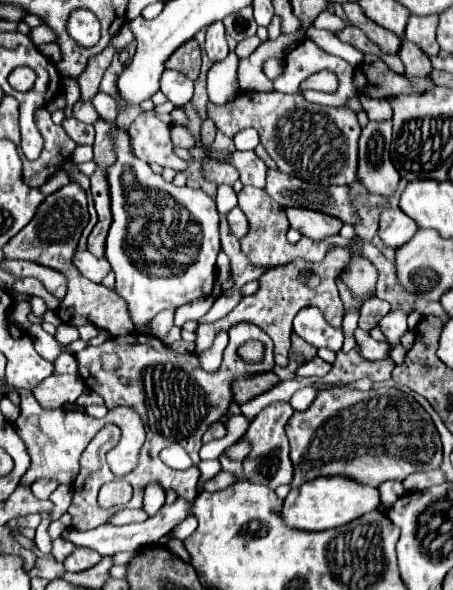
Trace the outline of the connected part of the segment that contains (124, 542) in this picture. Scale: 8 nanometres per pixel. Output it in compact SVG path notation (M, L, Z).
M177 499L175 503L171 505L163 505L157 515L149 517L147 521L143 523L131 523L131 525L121 525L121 527L113 527L113 525L101 525L97 529L91 529L91 531L75 531L75 529L65 529L63 531L63 537L73 541L77 547L91 547L95 551L99 551L101 555L115 555L119 551L135 551L139 549L141 545L149 545L149 543L157 543L161 537L165 537L175 525L179 525L185 517L187 517L187 509L189 505L183 501L183 499Z

